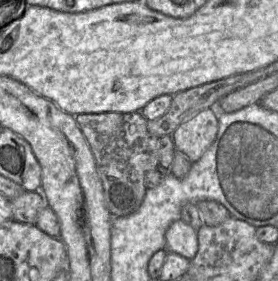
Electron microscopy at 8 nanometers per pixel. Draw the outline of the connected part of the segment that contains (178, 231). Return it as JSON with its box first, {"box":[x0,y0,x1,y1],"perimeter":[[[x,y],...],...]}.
{"box":[165,219,198,260],"perimeter":[[[182,219],[174,221],[165,233],[165,249],[192,260],[198,251],[198,236],[191,226]]]}

